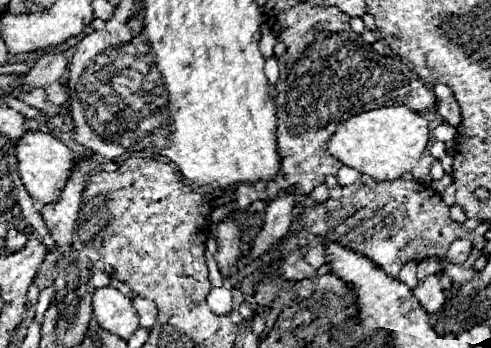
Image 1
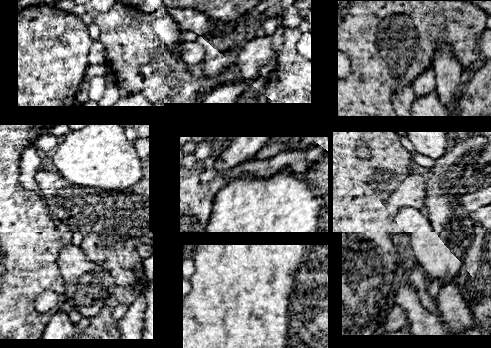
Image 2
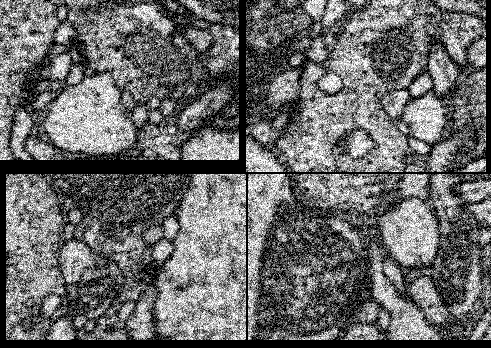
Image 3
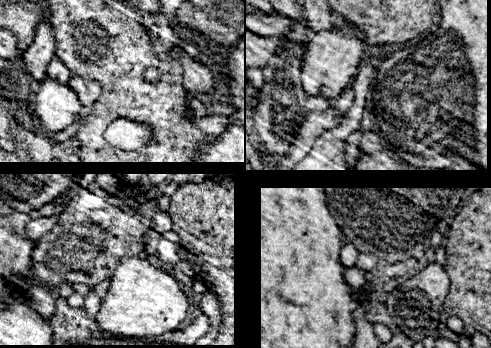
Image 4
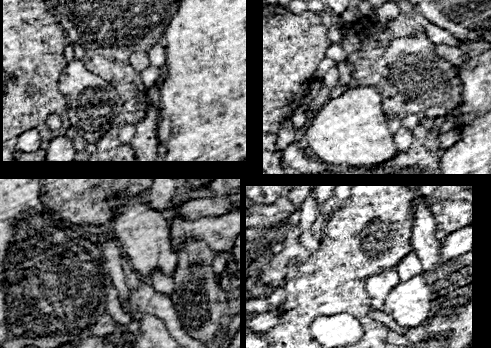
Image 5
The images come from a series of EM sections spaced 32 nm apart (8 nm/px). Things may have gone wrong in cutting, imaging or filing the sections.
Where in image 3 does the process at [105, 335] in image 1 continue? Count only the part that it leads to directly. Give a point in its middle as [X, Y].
[444, 72]

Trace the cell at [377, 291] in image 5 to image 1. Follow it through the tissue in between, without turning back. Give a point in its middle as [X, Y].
[144, 310]

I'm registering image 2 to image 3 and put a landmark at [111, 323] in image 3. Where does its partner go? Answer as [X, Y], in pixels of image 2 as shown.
[106, 324]

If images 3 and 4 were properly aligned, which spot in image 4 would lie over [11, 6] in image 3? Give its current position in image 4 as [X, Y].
[215, 195]

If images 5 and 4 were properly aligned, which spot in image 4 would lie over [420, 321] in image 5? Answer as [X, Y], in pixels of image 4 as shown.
[48, 124]

